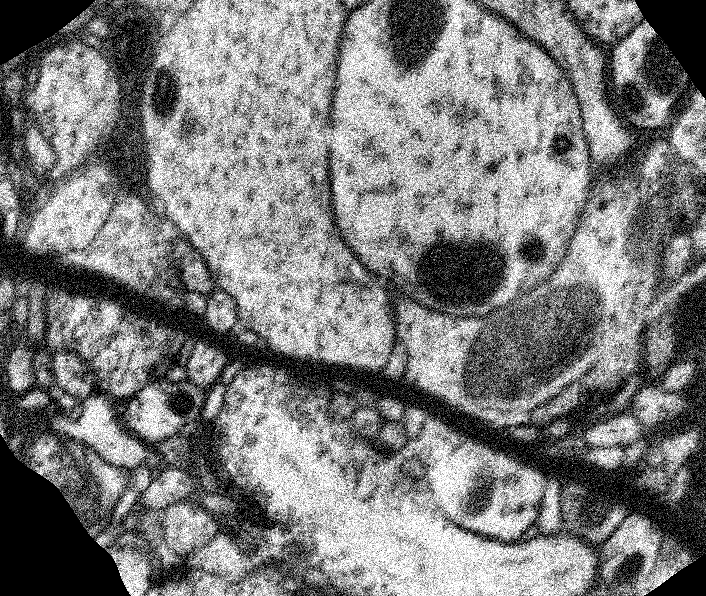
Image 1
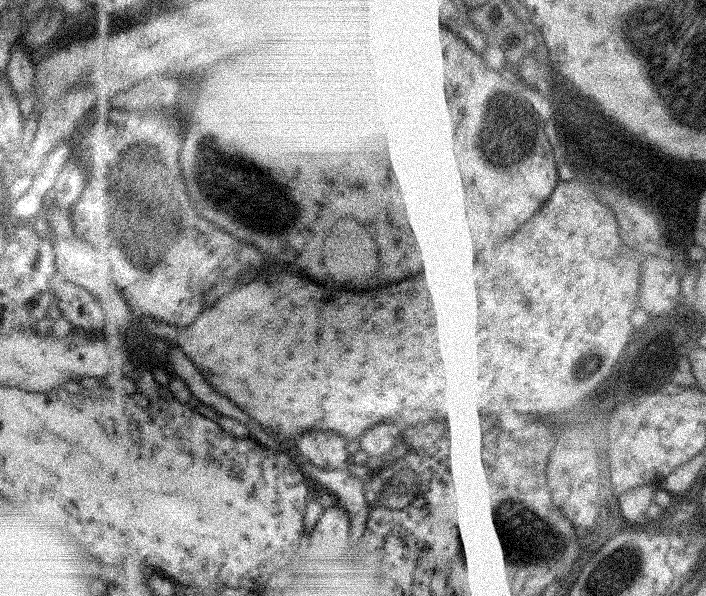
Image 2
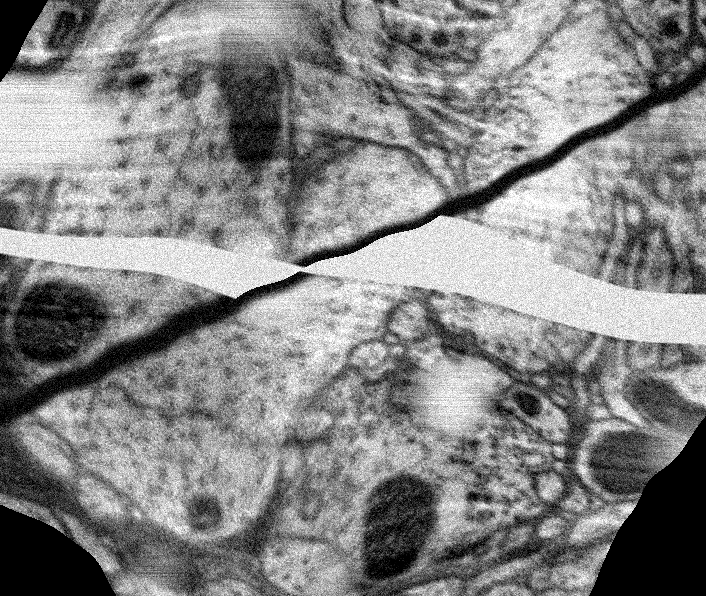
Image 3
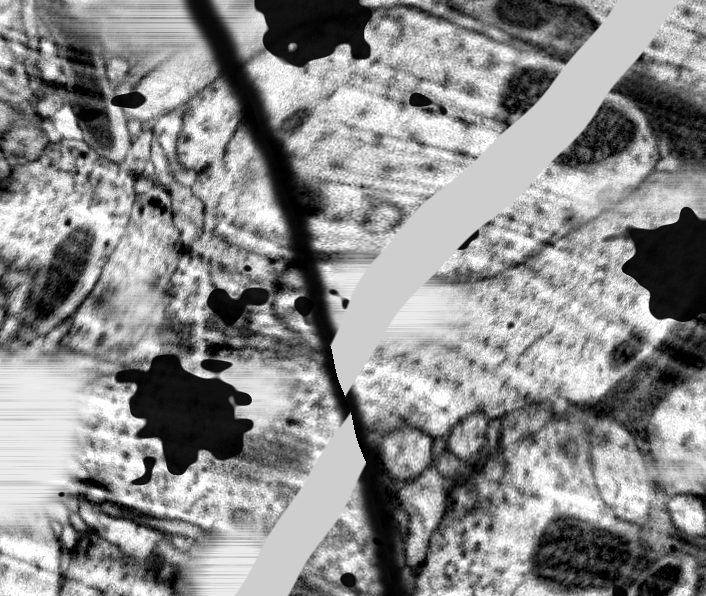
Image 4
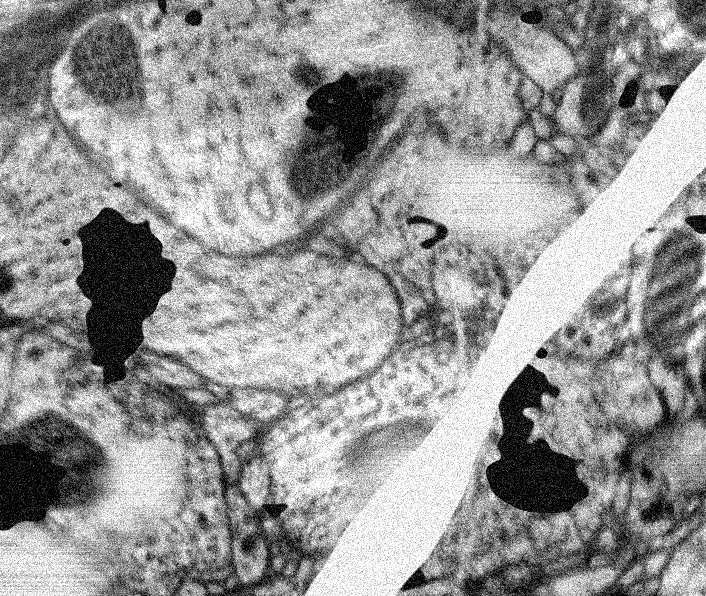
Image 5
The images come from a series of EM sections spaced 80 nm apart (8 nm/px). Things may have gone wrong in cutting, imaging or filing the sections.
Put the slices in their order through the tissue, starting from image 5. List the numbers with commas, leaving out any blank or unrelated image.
5, 4, 3, 2, 1

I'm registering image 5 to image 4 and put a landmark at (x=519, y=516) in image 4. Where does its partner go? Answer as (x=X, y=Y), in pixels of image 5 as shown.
(x=103, y=414)

